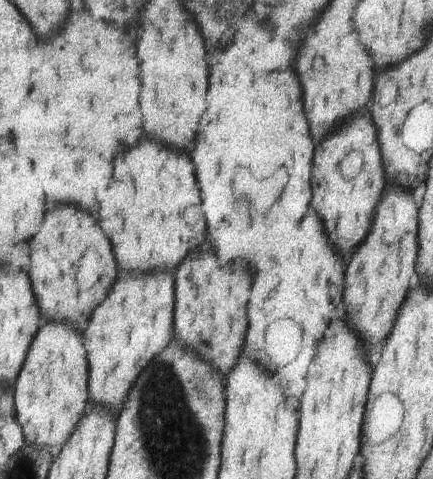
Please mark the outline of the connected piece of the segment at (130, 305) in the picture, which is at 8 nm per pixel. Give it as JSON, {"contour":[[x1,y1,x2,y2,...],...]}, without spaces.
{"contour":[[175,270,165,272,147,272,147,274,131,274,129,278,121,278,113,284,111,296,107,298,105,306,91,316,89,330,85,334,85,346,91,368,89,368,89,394,95,407,109,410,117,418,121,416,125,402,133,390,133,382,145,370,145,366,159,356,175,338]]}

